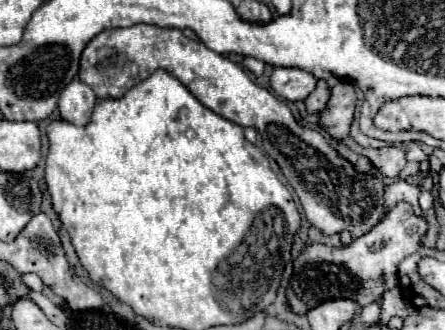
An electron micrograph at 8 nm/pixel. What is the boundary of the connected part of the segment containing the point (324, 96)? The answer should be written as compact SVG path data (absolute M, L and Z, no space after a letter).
M319 79L317 81L317 87L315 87L315 91L305 99L305 105L307 105L307 113L317 113L317 111L321 111L325 105L327 105L327 101L329 101L329 95L331 95L331 91L329 91L329 85L323 81L323 79Z

